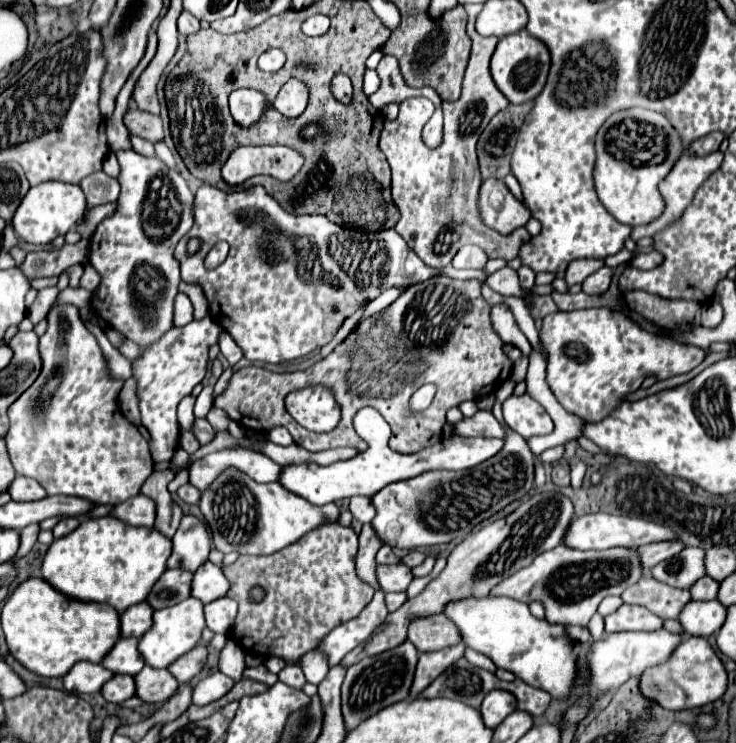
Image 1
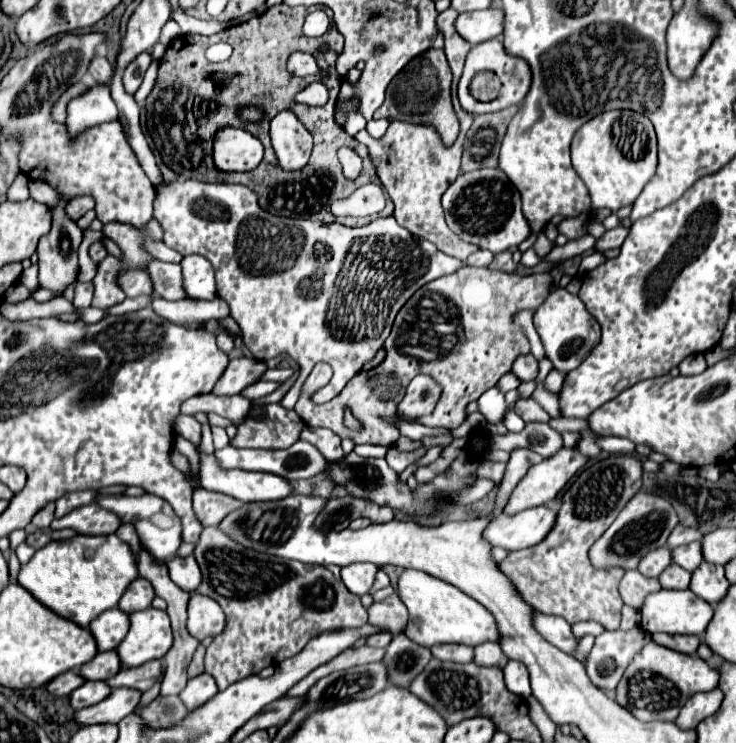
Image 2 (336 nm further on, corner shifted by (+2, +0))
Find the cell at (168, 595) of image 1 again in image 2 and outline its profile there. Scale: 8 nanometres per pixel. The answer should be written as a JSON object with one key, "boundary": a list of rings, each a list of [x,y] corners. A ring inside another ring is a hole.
{"boundary":[[[137,577],[125,591],[125,595],[119,601],[119,609],[125,613],[133,613],[133,611],[143,611],[147,607],[151,607],[151,601],[155,599],[155,589],[153,585],[143,579]]]}

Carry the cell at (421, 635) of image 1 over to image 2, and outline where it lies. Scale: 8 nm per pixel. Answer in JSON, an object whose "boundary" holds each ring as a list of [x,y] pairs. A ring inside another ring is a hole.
{"boundary":[[[397,593],[389,595],[385,601],[381,603],[373,603],[369,609],[369,623],[373,627],[379,627],[383,631],[389,633],[403,633],[407,621],[409,621],[409,613],[407,607],[403,605],[401,597]]]}

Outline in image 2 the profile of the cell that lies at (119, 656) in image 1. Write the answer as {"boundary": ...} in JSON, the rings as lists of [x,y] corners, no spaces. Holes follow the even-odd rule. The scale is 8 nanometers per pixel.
{"boundary":[[[115,651],[97,653],[89,663],[85,663],[79,673],[87,681],[107,681],[109,677],[117,675],[121,671],[121,659]]]}

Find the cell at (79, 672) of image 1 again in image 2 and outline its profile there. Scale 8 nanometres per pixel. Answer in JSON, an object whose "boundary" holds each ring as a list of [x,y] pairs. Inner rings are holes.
{"boundary":[[[67,671],[63,675],[57,675],[53,681],[49,681],[47,683],[47,689],[61,697],[61,695],[71,695],[83,683],[85,683],[85,679],[77,671]]]}

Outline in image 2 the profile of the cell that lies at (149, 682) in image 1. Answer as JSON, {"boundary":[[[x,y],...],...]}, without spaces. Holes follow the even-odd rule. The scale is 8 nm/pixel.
{"boundary":[[[121,687],[119,691],[113,691],[105,701],[85,707],[75,713],[75,719],[81,725],[93,725],[93,723],[119,723],[123,717],[131,715],[141,701],[141,695],[137,689]]]}

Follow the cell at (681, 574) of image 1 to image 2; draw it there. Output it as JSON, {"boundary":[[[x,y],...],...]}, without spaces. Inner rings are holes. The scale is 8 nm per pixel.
{"boundary":[[[661,547],[661,549],[653,551],[653,553],[647,553],[641,559],[639,573],[643,573],[645,577],[659,577],[671,563],[673,563],[671,551],[667,547]]]}

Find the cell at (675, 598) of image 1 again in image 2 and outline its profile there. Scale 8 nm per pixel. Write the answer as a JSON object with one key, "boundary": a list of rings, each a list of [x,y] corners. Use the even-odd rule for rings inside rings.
{"boundary":[[[627,571],[625,577],[621,579],[621,585],[619,585],[619,593],[623,597],[623,603],[633,609],[639,609],[643,605],[645,597],[655,591],[661,591],[659,579],[645,577],[639,571]]]}

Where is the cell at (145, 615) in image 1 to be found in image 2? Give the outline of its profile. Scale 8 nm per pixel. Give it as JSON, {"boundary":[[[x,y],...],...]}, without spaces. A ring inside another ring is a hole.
{"boundary":[[[109,609],[101,617],[97,617],[97,621],[93,621],[89,629],[97,641],[99,651],[111,651],[111,649],[117,649],[119,643],[125,639],[125,633],[129,631],[129,627],[131,627],[131,621],[125,611]]]}

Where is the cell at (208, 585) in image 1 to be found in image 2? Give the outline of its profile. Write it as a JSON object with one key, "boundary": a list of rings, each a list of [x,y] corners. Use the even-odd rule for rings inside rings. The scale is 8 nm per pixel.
{"boundary":[[[193,555],[189,557],[173,557],[167,561],[171,581],[187,593],[193,593],[201,585],[201,571]]]}

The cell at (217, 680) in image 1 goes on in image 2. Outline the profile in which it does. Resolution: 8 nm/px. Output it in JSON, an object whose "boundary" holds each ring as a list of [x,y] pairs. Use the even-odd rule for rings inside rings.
{"boundary":[[[201,673],[199,677],[193,677],[187,681],[187,687],[183,689],[183,693],[179,695],[181,701],[185,703],[185,707],[189,711],[205,705],[211,697],[217,695],[217,683],[209,673]]]}

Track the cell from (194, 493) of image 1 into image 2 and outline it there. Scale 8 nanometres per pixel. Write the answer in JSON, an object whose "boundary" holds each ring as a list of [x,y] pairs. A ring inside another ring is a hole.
{"boundary":[[[203,487],[195,489],[195,493],[193,493],[193,509],[197,513],[197,519],[203,523],[203,527],[219,525],[221,519],[229,511],[237,509],[237,505],[243,505],[243,503],[229,495],[215,493],[215,491],[209,491]]]}

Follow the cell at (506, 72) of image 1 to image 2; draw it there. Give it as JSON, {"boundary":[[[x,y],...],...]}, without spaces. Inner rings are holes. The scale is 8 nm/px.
{"boundary":[[[489,39],[485,43],[479,43],[479,45],[473,45],[469,55],[467,55],[467,61],[465,61],[465,69],[463,69],[463,75],[461,75],[461,81],[459,81],[459,89],[457,89],[457,95],[459,95],[459,103],[465,111],[473,113],[473,115],[481,115],[481,113],[493,113],[493,111],[501,111],[505,107],[511,107],[511,105],[519,105],[525,95],[529,93],[529,87],[531,87],[531,67],[525,59],[521,57],[513,57],[505,51],[503,43],[499,39]],[[479,71],[493,71],[499,81],[501,81],[501,95],[493,101],[477,101],[471,91],[469,91],[469,85],[471,85],[471,79],[475,77],[475,73]]]}

